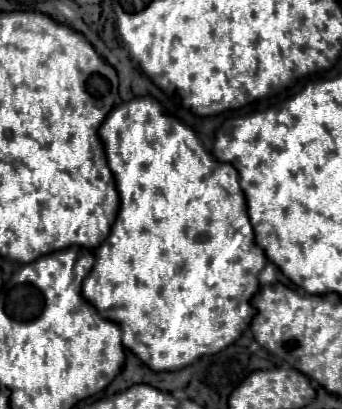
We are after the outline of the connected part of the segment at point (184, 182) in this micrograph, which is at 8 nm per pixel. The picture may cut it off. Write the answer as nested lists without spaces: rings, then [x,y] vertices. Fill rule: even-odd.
[[[136,97],[136,99],[130,99],[122,105],[118,105],[116,109],[112,109],[100,127],[100,139],[106,149],[108,167],[112,169],[112,173],[116,177],[122,213],[118,213],[116,223],[110,231],[110,237],[96,251],[96,263],[94,263],[92,271],[88,273],[88,277],[84,279],[82,293],[84,293],[86,301],[92,303],[102,317],[112,319],[122,327],[124,347],[134,351],[140,357],[140,361],[146,363],[148,367],[152,367],[154,371],[176,371],[176,369],[182,369],[182,367],[194,363],[202,355],[214,355],[214,353],[226,349],[242,335],[250,317],[254,317],[252,297],[258,291],[258,273],[268,263],[266,253],[254,241],[254,231],[252,231],[252,225],[248,219],[246,199],[244,199],[244,195],[240,197],[238,171],[232,165],[224,165],[224,163],[216,161],[214,155],[210,151],[206,151],[206,147],[202,145],[198,135],[188,125],[178,121],[176,117],[164,113],[162,105],[152,97]]]

